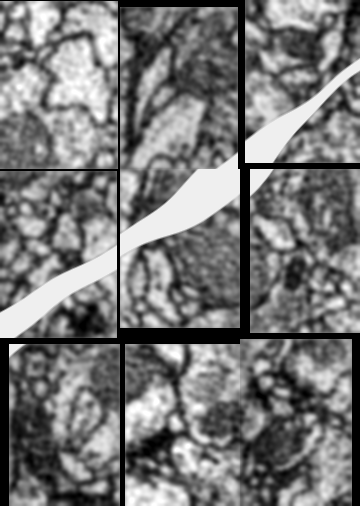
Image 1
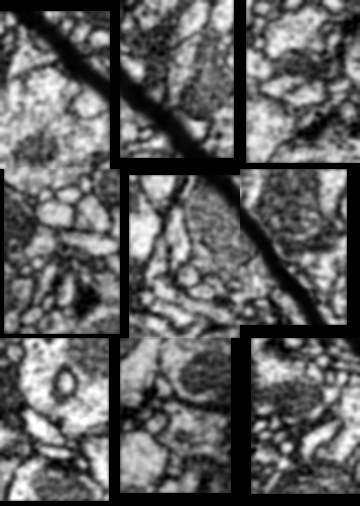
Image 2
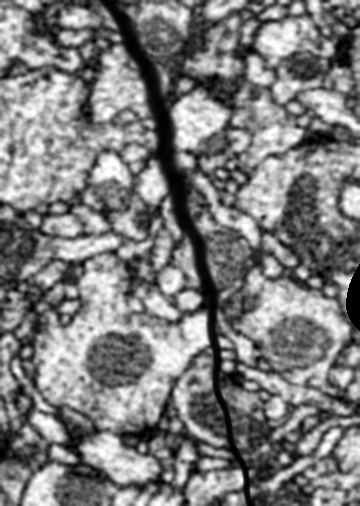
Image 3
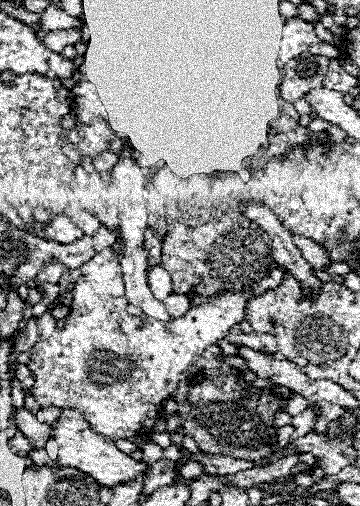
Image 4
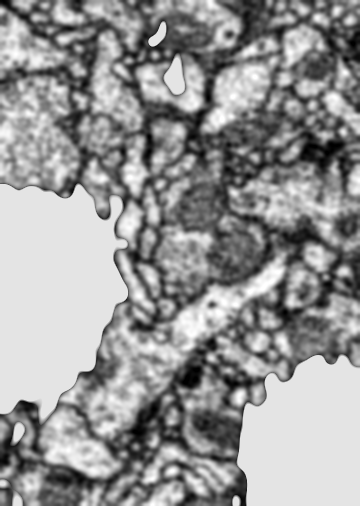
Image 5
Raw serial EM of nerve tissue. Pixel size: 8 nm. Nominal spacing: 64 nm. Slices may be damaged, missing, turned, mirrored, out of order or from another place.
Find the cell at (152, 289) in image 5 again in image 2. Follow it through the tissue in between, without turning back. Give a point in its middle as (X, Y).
(188, 276)

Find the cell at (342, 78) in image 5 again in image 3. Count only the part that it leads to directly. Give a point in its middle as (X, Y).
(339, 78)

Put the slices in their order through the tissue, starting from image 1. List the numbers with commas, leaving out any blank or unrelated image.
1, 2, 3, 4, 5

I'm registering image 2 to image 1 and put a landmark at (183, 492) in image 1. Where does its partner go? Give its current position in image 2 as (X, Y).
(165, 446)

